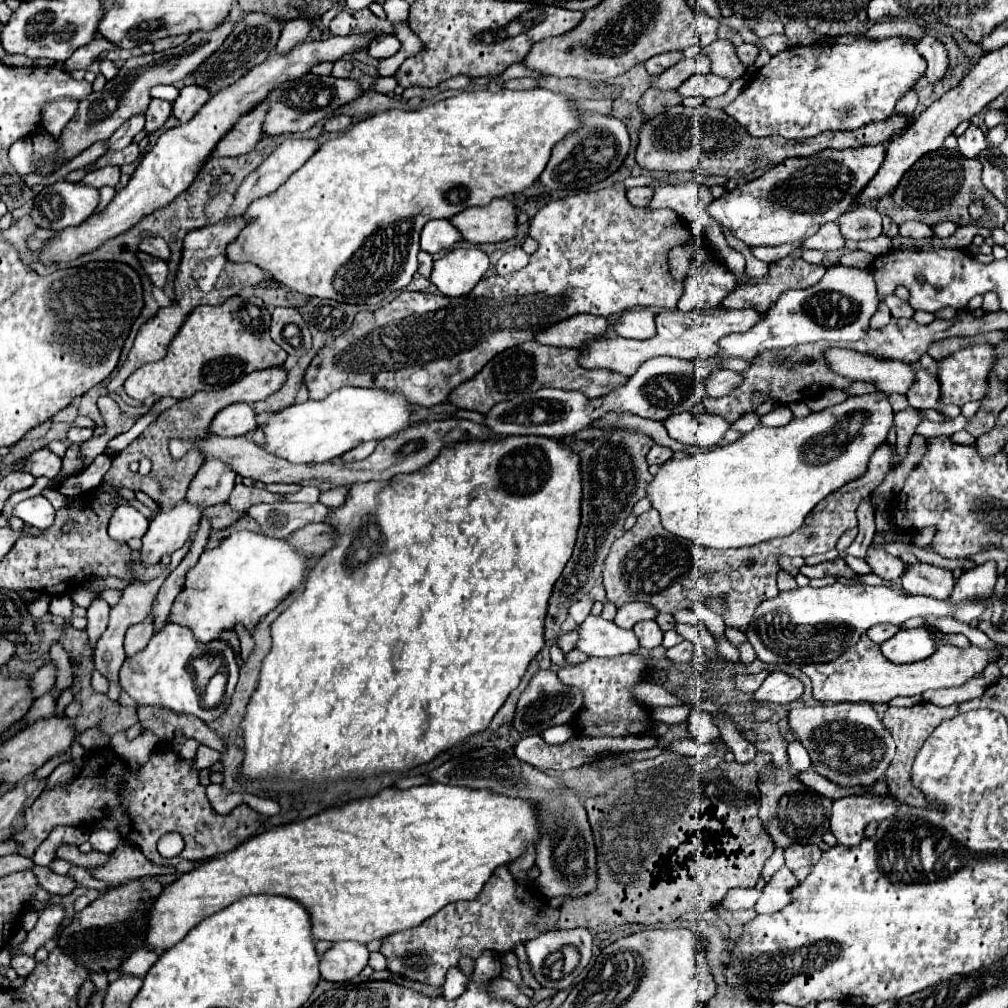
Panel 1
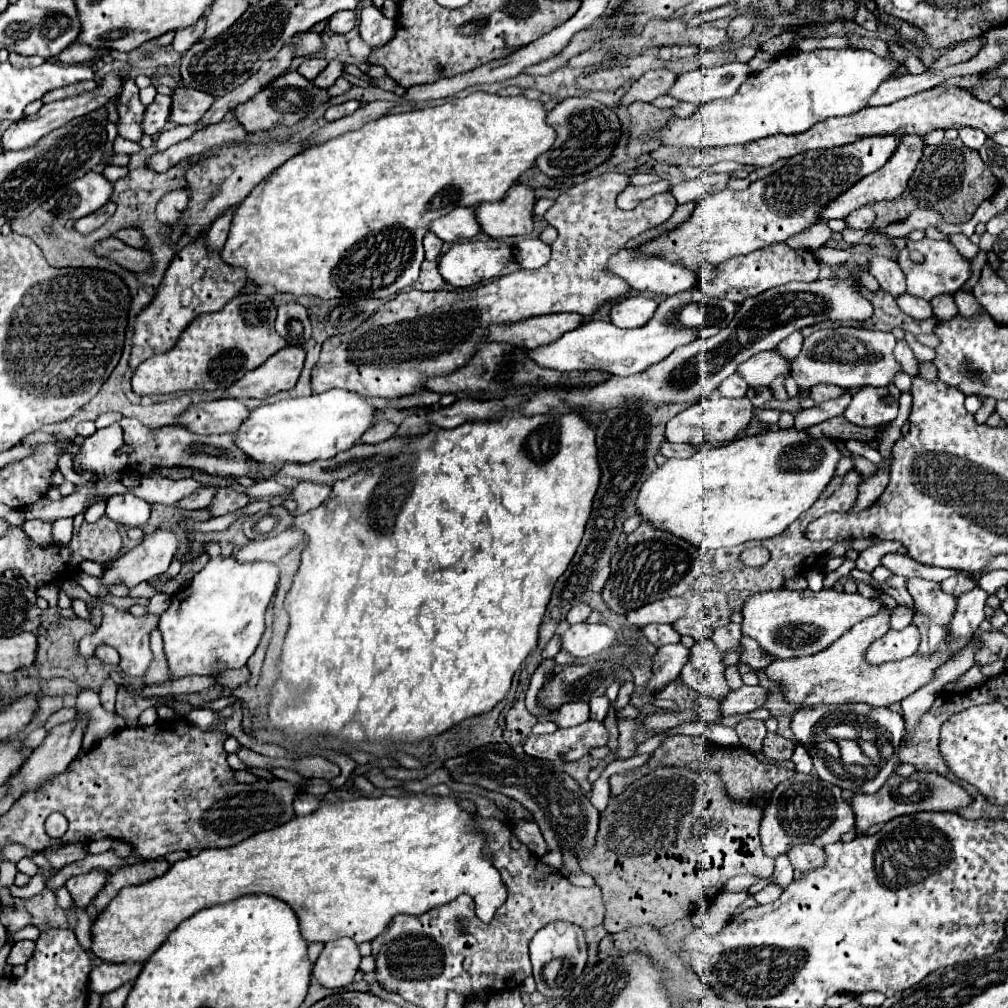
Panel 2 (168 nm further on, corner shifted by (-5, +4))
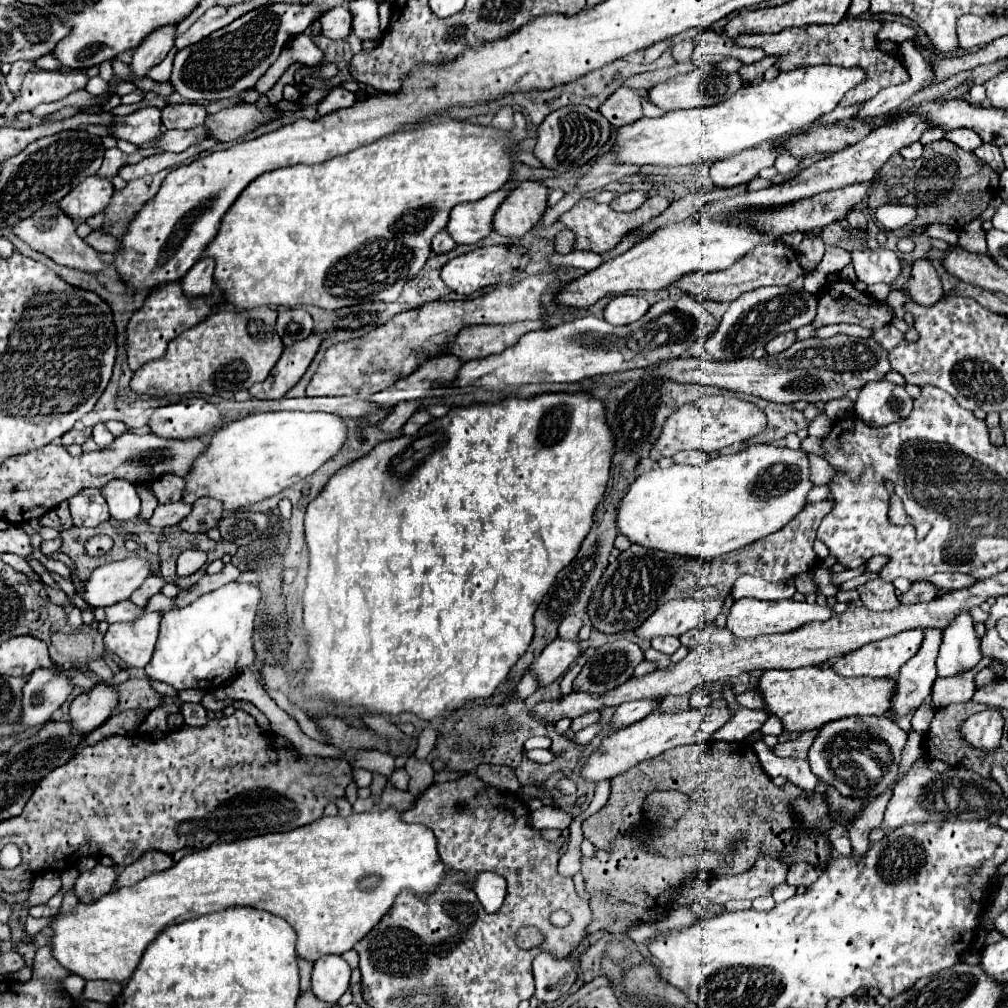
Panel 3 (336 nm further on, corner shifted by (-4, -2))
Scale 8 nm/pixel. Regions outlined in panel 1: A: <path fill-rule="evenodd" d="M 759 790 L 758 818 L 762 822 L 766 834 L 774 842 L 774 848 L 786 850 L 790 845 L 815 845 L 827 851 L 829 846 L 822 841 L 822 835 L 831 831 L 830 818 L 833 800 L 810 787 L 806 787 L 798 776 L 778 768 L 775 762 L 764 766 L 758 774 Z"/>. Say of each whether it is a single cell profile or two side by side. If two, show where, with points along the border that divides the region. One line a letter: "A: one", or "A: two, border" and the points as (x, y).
A: one

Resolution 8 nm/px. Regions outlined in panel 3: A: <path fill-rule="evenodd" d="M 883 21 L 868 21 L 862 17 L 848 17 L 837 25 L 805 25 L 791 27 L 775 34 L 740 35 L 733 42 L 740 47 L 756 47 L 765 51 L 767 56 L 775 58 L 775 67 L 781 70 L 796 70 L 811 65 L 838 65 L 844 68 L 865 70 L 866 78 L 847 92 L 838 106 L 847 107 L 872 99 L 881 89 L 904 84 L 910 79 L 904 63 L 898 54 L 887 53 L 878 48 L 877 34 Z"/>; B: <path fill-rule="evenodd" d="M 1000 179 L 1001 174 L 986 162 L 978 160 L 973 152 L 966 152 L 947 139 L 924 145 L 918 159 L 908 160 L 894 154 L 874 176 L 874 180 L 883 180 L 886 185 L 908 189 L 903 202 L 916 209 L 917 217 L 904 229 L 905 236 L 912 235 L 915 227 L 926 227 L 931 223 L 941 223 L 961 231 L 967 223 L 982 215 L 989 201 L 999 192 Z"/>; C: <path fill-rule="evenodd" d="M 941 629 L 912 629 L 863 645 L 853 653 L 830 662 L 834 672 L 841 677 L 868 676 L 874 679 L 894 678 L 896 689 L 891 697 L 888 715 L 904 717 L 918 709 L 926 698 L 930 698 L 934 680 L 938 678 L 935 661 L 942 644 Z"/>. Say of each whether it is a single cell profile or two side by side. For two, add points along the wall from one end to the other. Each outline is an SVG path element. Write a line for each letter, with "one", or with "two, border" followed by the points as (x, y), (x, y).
A: one
B: one
C: two, border (924, 630), (923, 639), (918, 650), (898, 670), (896, 676)

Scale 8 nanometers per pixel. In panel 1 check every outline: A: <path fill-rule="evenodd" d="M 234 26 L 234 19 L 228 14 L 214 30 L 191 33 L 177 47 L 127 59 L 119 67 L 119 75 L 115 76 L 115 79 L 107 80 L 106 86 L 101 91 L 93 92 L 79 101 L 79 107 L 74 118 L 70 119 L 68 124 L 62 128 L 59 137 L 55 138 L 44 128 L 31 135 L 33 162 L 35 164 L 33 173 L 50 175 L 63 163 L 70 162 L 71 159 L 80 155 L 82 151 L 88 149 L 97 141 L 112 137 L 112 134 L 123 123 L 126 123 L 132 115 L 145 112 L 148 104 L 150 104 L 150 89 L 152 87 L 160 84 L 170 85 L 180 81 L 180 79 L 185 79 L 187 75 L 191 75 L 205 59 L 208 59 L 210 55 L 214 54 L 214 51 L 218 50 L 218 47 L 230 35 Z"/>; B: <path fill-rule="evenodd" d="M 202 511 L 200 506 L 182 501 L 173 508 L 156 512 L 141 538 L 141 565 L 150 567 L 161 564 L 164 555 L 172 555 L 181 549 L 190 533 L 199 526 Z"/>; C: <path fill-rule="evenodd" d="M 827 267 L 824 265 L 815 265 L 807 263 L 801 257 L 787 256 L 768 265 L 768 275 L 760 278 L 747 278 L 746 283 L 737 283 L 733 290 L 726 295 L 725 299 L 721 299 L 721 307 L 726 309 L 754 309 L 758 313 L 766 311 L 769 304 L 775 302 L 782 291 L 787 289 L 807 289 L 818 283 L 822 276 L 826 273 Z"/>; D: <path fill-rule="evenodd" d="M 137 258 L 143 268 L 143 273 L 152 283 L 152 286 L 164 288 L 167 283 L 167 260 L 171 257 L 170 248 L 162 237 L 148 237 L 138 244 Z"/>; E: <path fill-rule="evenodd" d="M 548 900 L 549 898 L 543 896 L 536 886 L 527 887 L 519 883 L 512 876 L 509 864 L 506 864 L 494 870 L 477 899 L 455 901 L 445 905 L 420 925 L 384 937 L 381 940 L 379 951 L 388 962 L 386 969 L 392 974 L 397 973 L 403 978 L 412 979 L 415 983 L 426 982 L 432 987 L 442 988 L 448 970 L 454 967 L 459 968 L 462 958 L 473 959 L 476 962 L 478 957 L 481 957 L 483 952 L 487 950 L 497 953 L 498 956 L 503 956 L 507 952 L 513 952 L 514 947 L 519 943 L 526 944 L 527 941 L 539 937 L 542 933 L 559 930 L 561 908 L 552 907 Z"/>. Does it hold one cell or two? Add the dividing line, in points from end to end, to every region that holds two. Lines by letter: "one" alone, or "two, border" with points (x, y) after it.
A: one
B: one
C: one
D: two, border (139, 252), (152, 254), (166, 261)
E: one

